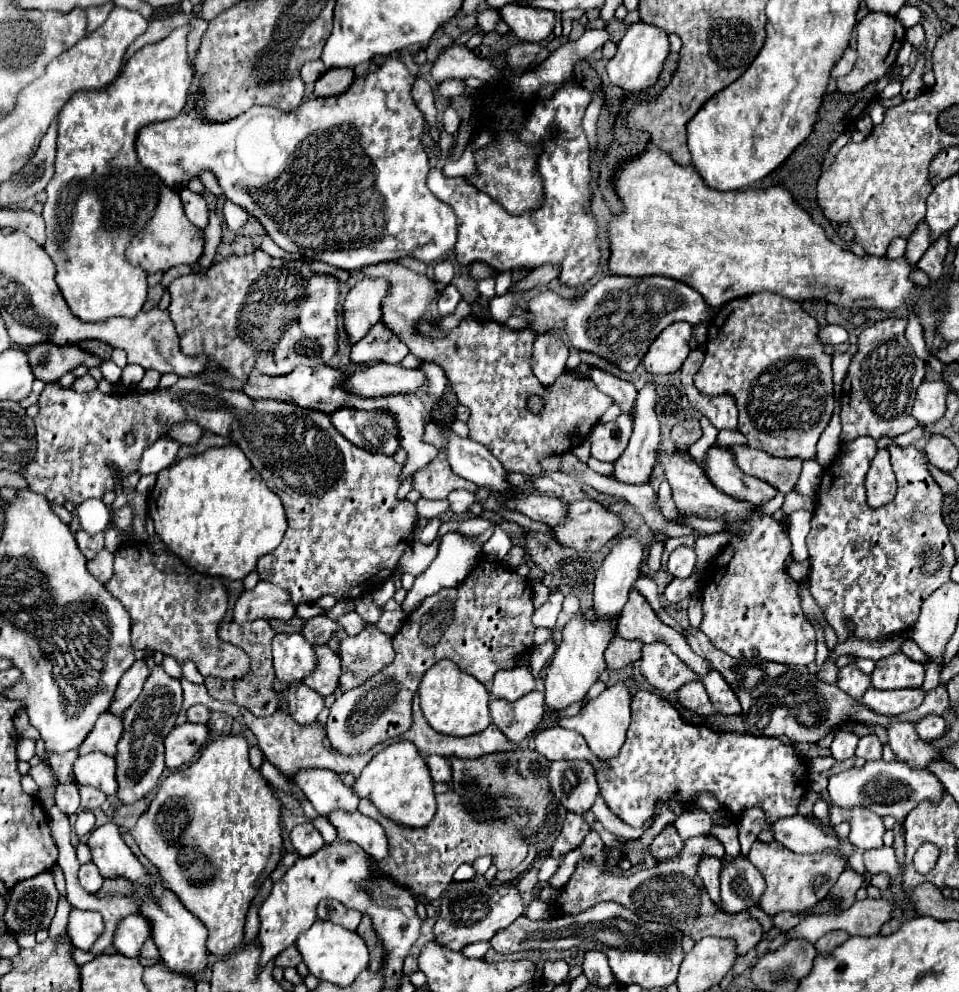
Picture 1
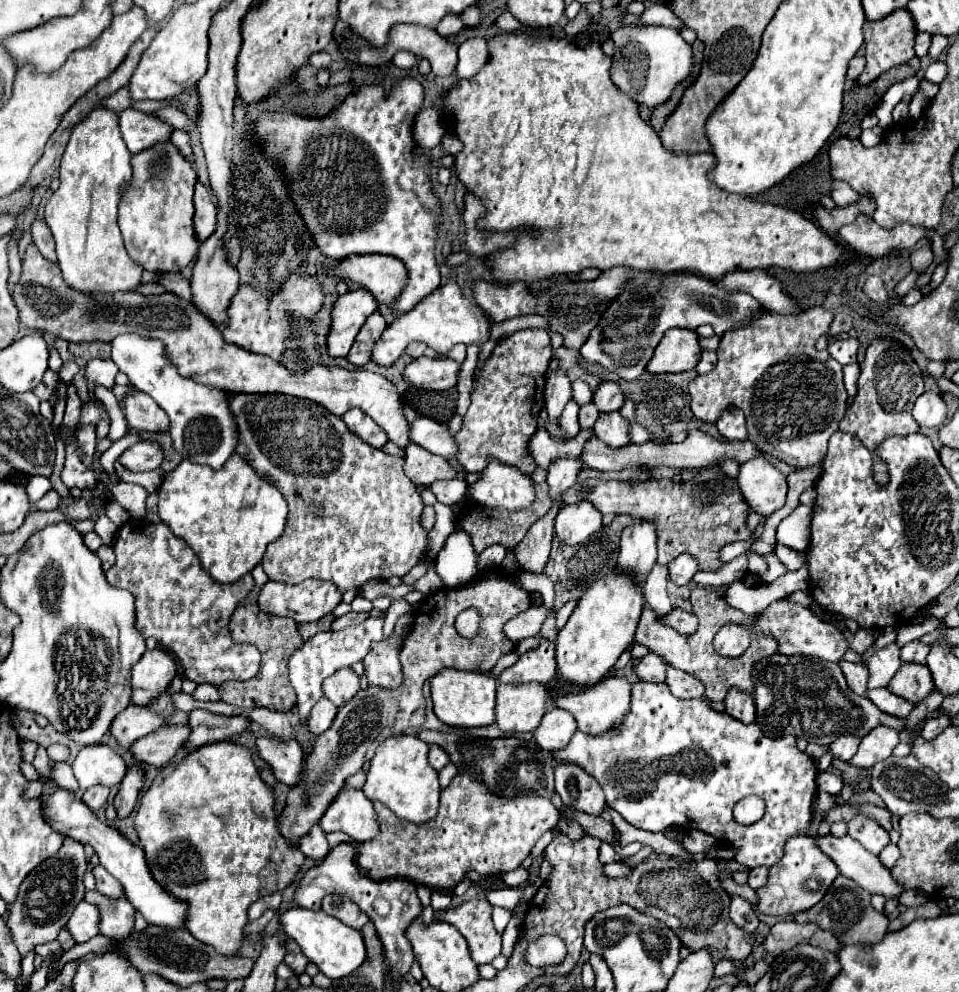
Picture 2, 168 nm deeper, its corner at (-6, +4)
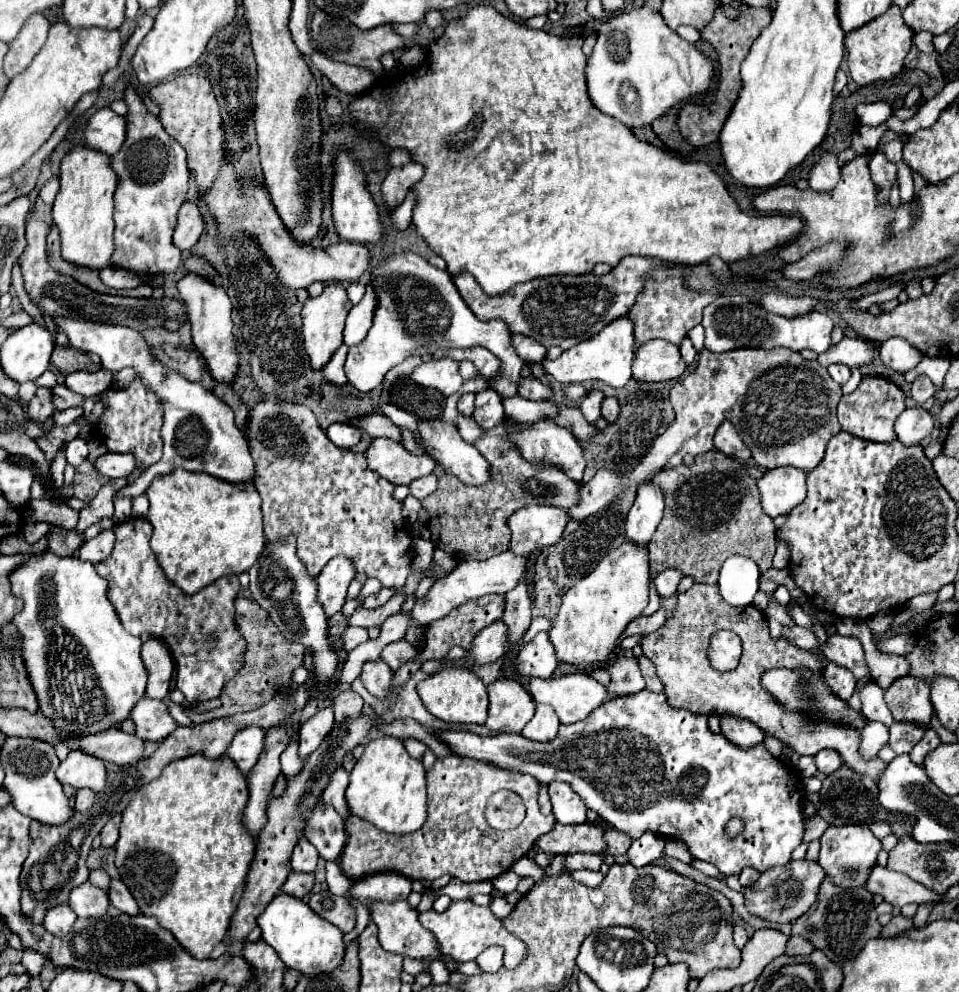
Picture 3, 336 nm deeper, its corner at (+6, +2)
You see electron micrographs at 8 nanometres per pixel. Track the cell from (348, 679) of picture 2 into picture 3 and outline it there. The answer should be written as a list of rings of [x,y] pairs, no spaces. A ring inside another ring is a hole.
[[[345,690],[345,692],[341,692],[341,694],[337,694],[333,698],[333,706],[331,708],[335,712],[335,720],[341,722],[347,716],[353,716],[355,718],[361,712],[361,708],[363,708],[363,700],[353,690]]]

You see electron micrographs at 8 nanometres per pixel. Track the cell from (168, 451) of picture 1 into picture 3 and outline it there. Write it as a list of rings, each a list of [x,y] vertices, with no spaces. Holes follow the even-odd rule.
[[[105,452],[93,462],[93,468],[105,478],[127,478],[135,470],[133,454]]]

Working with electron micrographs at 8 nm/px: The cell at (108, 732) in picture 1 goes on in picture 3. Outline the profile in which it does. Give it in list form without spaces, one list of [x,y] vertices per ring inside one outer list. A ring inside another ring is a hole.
[[[143,698],[129,714],[129,720],[135,724],[135,736],[141,740],[163,740],[177,728],[163,700]]]

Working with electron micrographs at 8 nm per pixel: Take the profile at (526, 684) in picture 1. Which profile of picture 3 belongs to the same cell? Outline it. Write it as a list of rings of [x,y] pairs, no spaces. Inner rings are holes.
[[[545,632],[523,644],[515,656],[515,672],[523,678],[549,678],[557,666],[553,644]]]

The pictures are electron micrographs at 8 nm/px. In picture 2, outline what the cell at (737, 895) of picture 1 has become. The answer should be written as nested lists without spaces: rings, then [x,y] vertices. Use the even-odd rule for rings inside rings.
[[[763,866],[753,868],[753,870],[749,872],[749,886],[751,886],[753,890],[763,888],[763,886],[767,884],[767,874],[769,874],[769,868],[763,868]]]

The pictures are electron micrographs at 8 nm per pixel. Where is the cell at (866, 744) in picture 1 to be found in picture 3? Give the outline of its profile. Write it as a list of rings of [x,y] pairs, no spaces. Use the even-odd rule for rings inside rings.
[[[867,722],[867,726],[861,730],[861,758],[875,758],[877,752],[887,744],[889,740],[889,728],[881,726],[877,722]]]

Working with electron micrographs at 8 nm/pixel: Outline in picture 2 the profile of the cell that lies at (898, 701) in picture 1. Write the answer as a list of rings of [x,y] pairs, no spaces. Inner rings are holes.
[[[887,688],[869,690],[867,696],[881,712],[897,716],[897,718],[905,718],[913,710],[913,704],[909,704],[907,700],[901,700],[899,696],[893,696],[893,692],[889,692]]]

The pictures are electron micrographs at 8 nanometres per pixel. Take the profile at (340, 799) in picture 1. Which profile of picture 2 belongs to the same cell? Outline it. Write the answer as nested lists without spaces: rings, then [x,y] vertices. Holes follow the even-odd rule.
[[[261,736],[255,740],[255,746],[257,754],[271,766],[279,782],[289,786],[299,782],[299,770],[305,760],[305,752],[295,738],[277,740],[271,736]]]

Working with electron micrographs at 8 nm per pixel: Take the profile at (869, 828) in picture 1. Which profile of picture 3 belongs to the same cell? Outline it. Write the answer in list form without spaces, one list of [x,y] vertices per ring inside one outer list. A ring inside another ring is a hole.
[[[829,826],[821,836],[821,852],[817,862],[835,884],[843,888],[857,888],[865,884],[869,868],[877,862],[879,850],[881,842],[867,826]]]

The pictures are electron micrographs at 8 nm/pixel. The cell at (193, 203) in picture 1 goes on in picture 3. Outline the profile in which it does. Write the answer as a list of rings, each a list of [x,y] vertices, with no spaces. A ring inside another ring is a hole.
[[[197,200],[183,202],[183,206],[179,208],[179,220],[175,226],[173,244],[179,250],[191,250],[197,244],[203,230],[205,230],[205,220],[201,216]]]

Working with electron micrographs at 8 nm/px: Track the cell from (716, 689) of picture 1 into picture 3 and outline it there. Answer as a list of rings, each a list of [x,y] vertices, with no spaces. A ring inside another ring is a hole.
[[[733,714],[721,716],[721,732],[725,734],[727,740],[743,748],[763,742],[763,732],[757,726],[753,726],[753,722],[743,718],[733,718]]]

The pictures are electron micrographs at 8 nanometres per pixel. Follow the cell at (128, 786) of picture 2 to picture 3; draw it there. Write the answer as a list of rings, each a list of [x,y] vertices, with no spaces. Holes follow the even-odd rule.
[[[113,814],[109,822],[101,830],[101,844],[103,846],[115,846],[119,838],[119,824],[121,824],[121,814]]]

